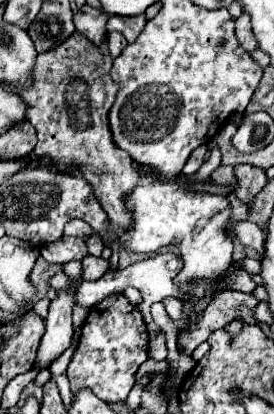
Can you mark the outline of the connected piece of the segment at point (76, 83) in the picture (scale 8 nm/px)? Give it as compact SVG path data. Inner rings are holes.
M75 32L61 46L37 56L37 66L35 66L35 76L33 76L37 78L37 86L33 86L29 94L19 94L19 96L29 104L27 120L37 130L37 146L33 154L51 156L53 162L59 166L59 170L67 170L69 164L79 164L85 180L93 186L93 192L97 200L101 202L103 210L107 212L107 216L113 218L113 222L121 222L123 226L129 226L129 214L125 214L125 206L121 206L121 194L125 194L125 190L133 190L133 186L139 182L139 174L129 154L125 154L125 150L115 146L113 134L109 128L107 114L119 90L117 84L109 76L111 62L113 58L109 54L107 42L97 46L91 40L87 40L83 34Z

